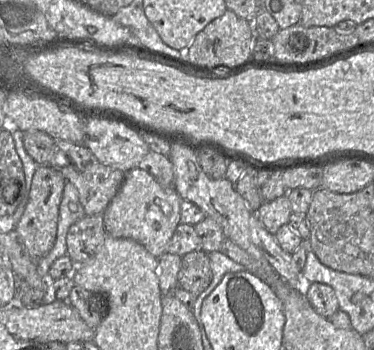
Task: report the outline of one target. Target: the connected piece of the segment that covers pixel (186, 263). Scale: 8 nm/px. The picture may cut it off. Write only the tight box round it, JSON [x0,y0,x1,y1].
[178,250,212,295]

